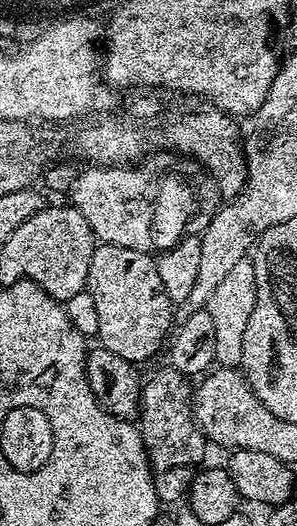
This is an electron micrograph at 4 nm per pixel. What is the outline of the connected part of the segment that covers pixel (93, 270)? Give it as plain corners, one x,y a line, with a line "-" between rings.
103,243
95,246
88,265
86,285
100,317
97,342
135,365
142,365
161,347
163,350
175,322
174,307
160,285
154,260
155,256
145,251

